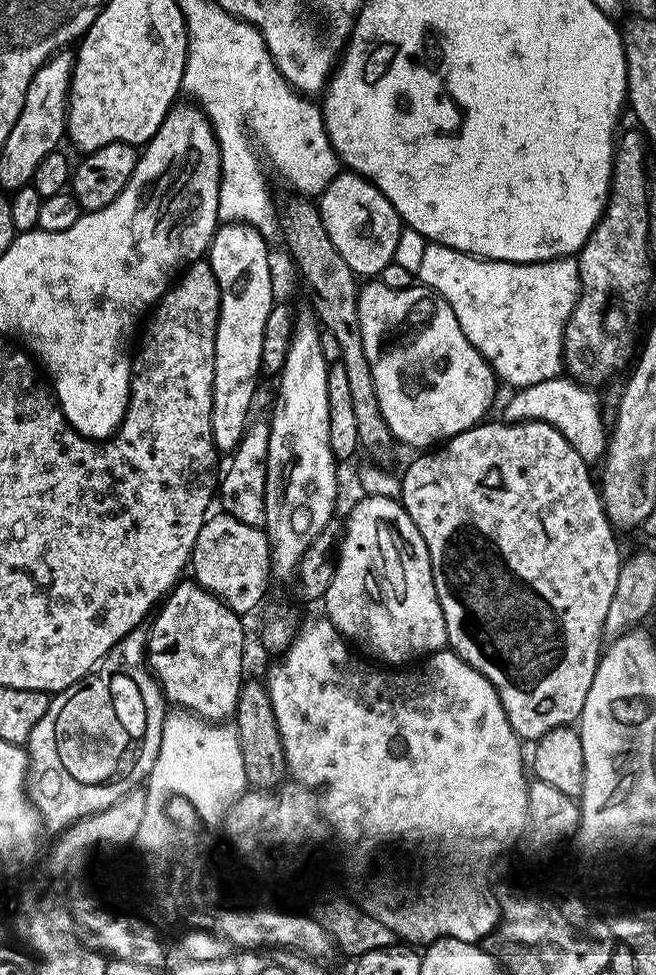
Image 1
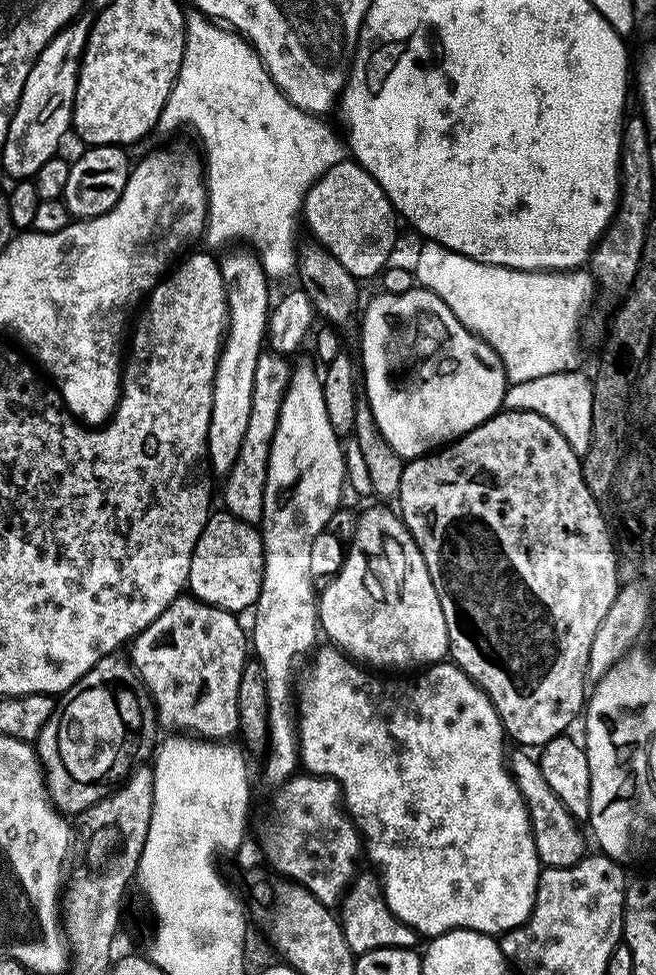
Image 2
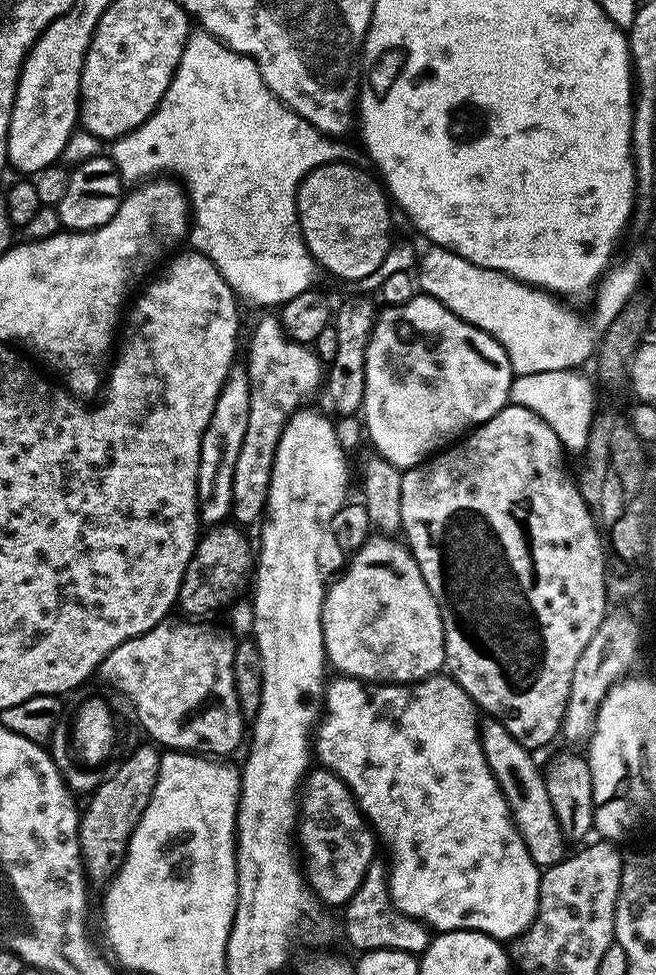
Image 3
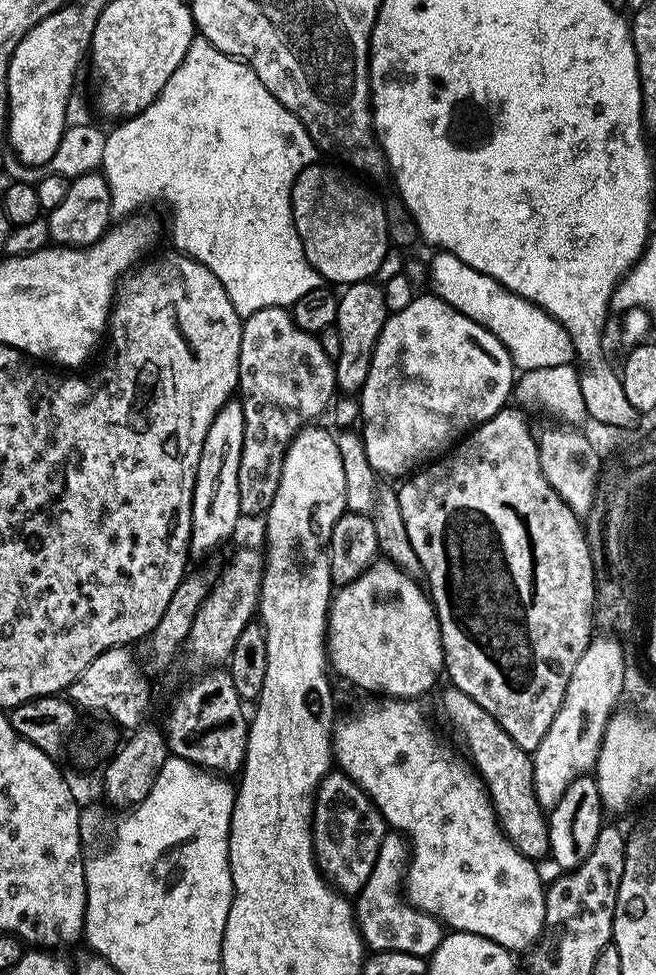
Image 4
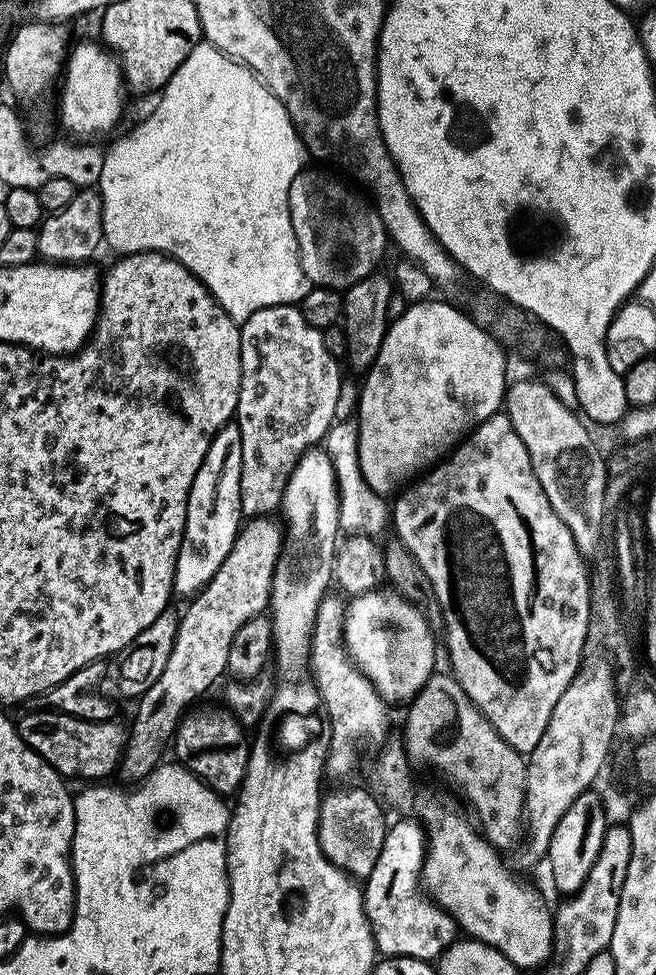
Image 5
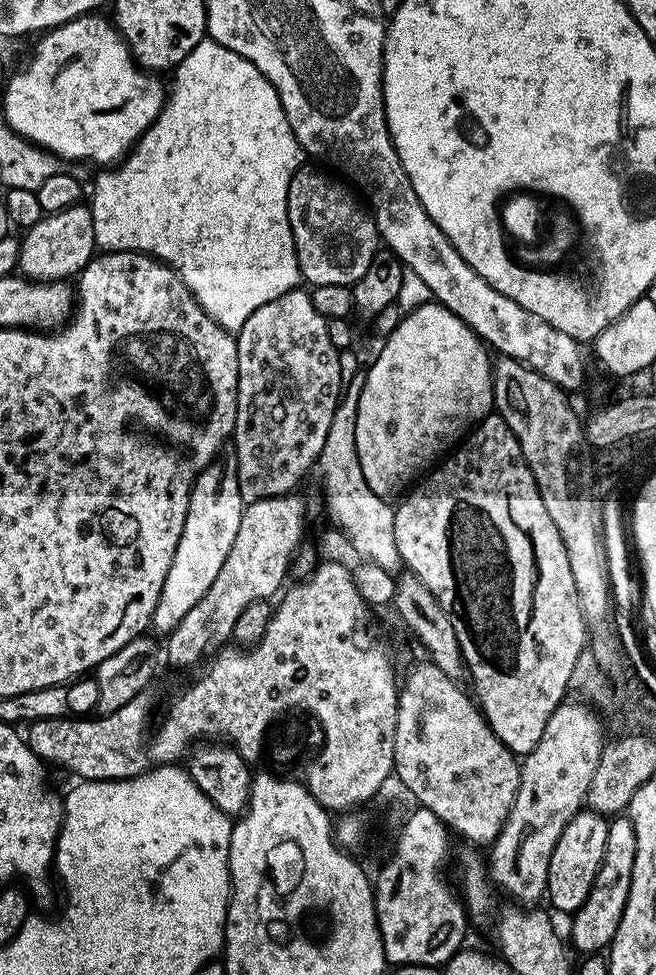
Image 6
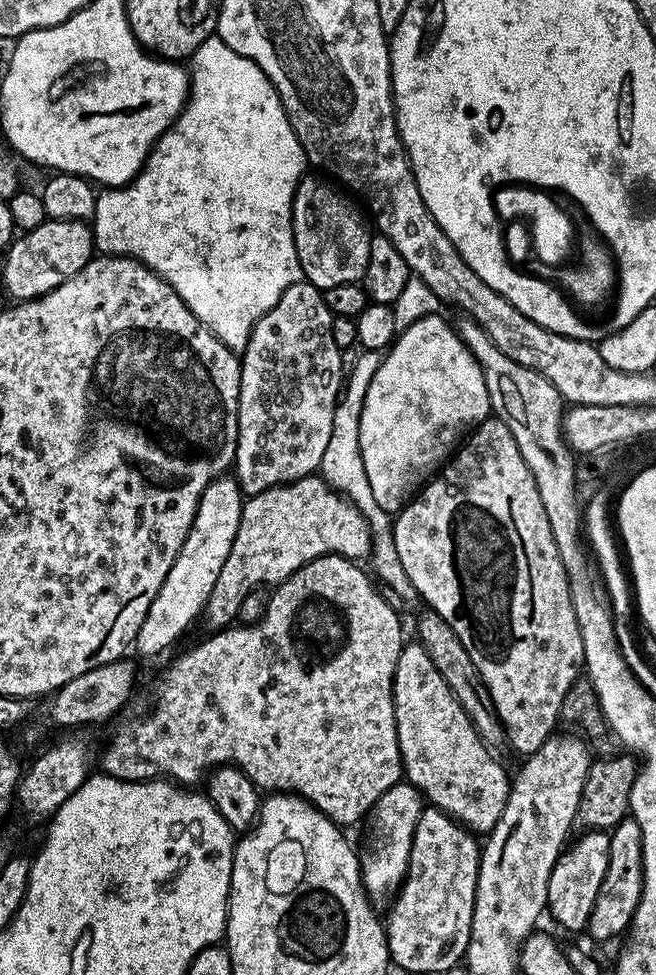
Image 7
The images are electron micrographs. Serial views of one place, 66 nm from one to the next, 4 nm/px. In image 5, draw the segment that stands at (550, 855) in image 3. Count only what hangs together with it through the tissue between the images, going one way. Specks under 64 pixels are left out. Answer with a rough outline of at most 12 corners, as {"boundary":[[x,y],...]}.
{"boundary":[[451,674],[407,705],[402,743],[519,845],[528,766]]}

